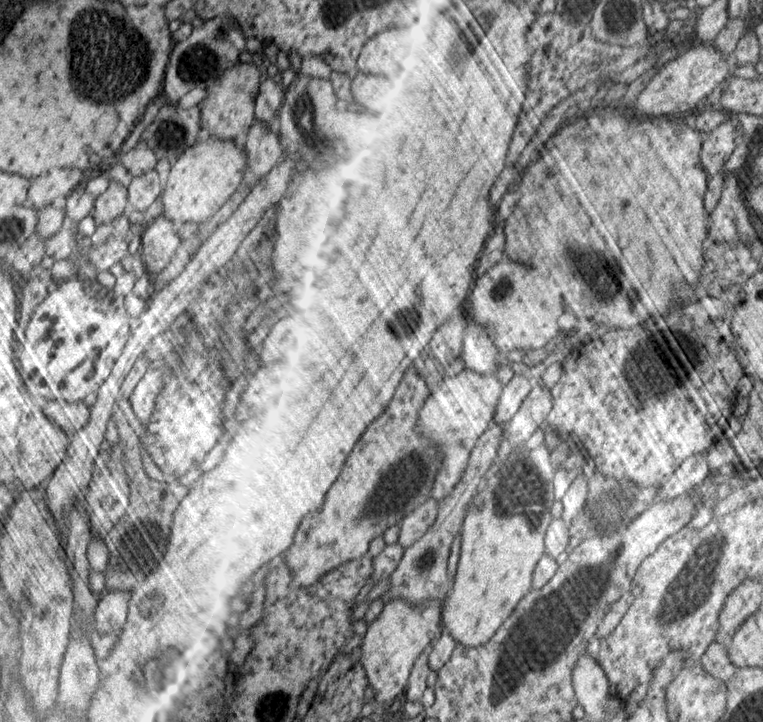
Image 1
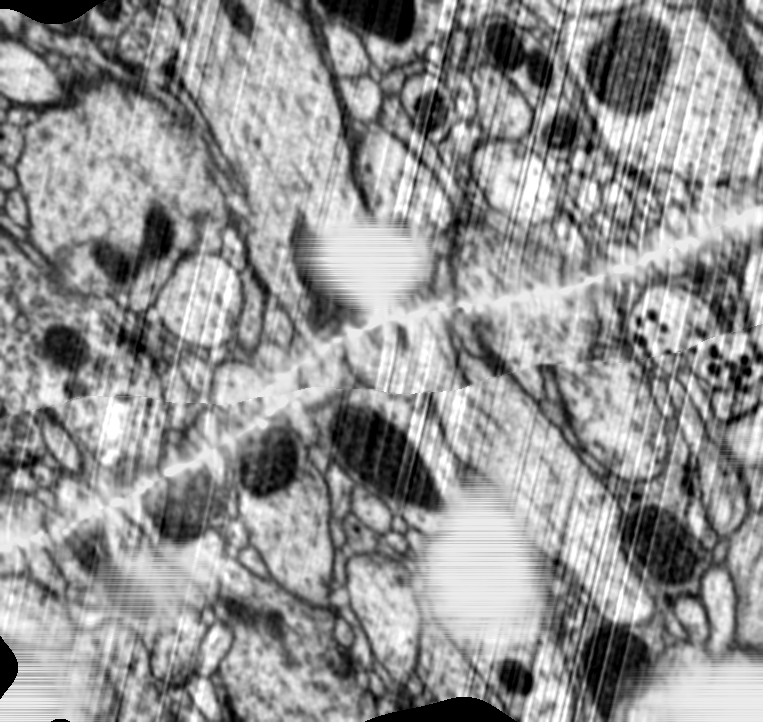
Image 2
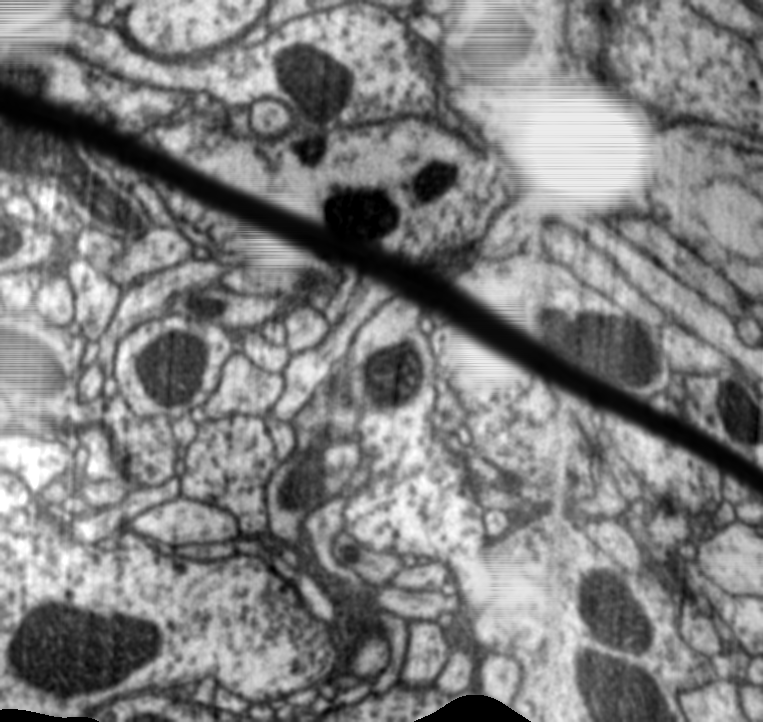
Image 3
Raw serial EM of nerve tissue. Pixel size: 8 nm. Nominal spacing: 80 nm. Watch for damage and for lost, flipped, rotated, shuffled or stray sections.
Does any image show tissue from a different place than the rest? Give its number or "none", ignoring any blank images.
3

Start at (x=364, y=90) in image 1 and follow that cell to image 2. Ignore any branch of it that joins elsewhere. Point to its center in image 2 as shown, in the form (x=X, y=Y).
(x=362, y=99)

